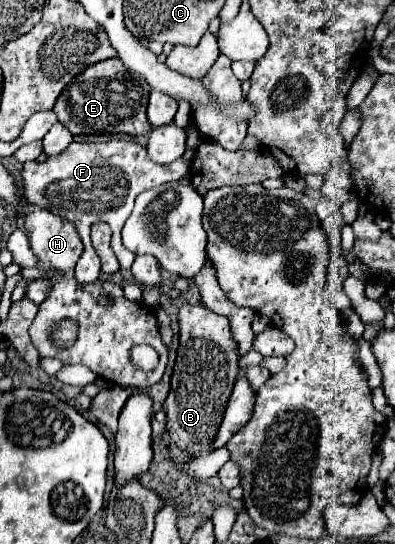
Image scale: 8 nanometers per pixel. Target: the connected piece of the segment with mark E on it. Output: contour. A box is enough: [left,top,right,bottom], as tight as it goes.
[54,57,152,137]

